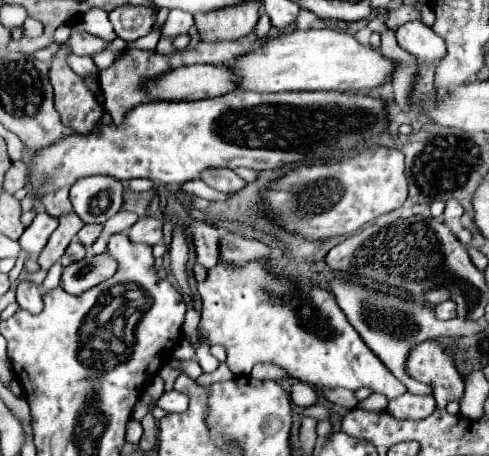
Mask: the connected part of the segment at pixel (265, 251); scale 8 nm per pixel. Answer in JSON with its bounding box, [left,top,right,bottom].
[219,233,271,263]

